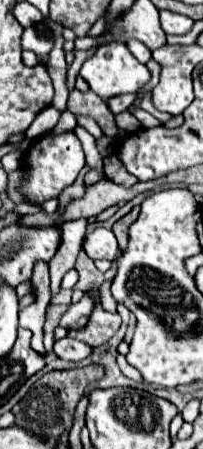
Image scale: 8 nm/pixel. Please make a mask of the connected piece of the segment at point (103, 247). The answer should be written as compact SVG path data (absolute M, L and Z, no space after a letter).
M96 228L92 230L86 238L84 238L84 246L86 254L90 258L108 258L108 260L116 260L120 248L118 248L118 242L112 234L112 230L108 228Z

